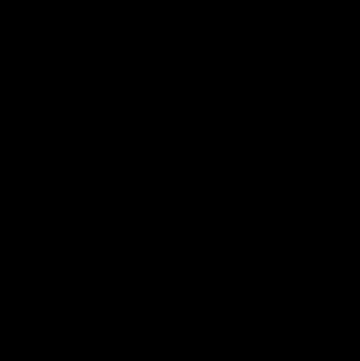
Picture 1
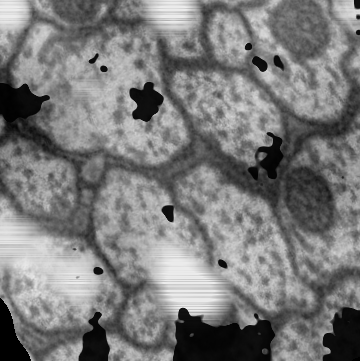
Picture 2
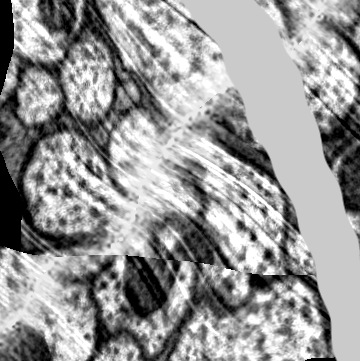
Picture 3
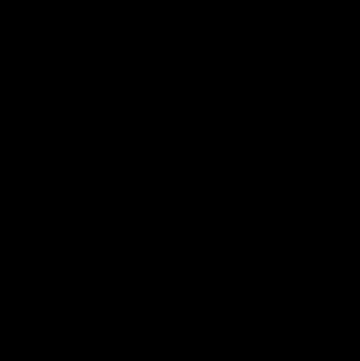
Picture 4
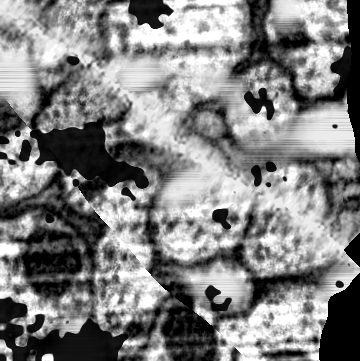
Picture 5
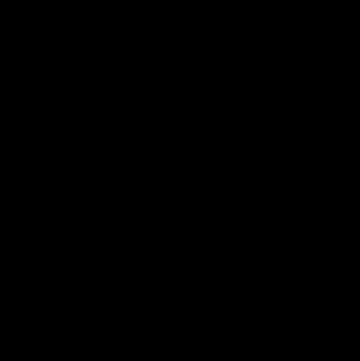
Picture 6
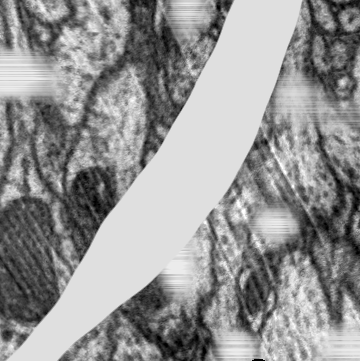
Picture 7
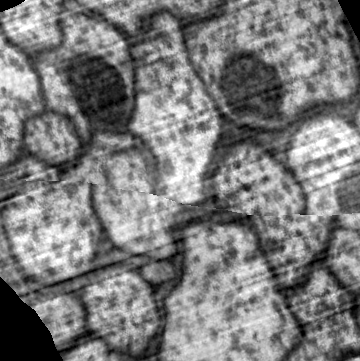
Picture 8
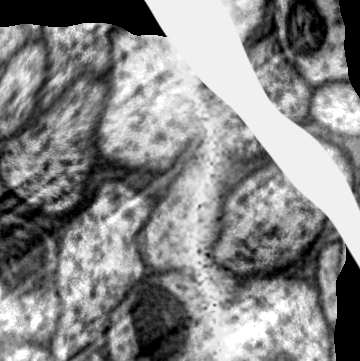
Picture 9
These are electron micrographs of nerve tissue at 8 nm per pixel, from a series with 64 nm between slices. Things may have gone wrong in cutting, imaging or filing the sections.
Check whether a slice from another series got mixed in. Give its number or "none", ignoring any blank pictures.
7

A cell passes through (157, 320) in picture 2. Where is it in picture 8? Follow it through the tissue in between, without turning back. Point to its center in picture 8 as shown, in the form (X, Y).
(53, 139)

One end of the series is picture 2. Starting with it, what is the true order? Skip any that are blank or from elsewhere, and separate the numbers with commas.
2, 5, 8, 3, 9

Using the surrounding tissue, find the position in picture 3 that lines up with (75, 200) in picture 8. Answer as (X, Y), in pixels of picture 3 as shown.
(106, 202)

